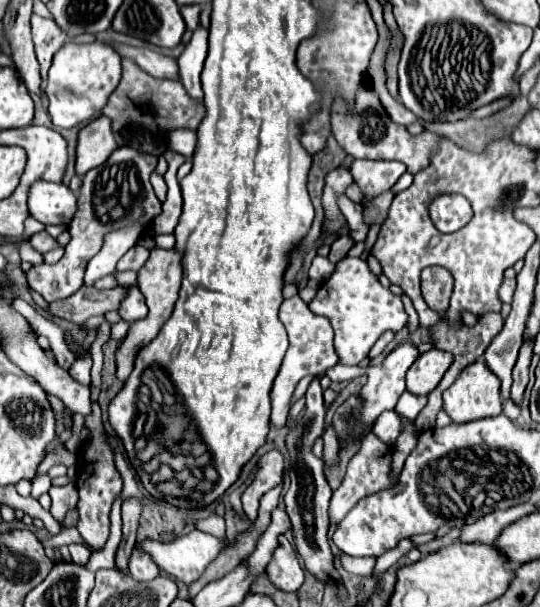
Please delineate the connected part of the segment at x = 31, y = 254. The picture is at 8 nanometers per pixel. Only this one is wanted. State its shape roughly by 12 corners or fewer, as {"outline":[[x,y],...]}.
{"outline":[[27,241],[21,245],[21,261],[33,265],[43,263],[37,253]]}

